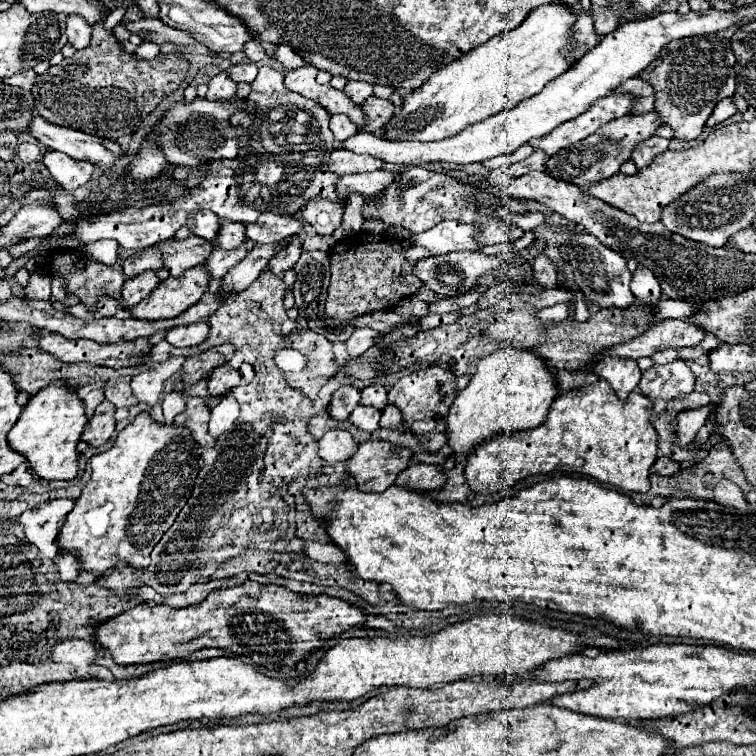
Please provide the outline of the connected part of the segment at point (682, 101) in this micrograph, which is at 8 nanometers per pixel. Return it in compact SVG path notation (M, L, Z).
M716 34L692 36L684 40L674 40L666 50L644 70L640 76L650 82L656 90L656 112L664 118L668 126L676 130L678 140L698 138L714 106L734 96L734 52L730 40L718 38Z

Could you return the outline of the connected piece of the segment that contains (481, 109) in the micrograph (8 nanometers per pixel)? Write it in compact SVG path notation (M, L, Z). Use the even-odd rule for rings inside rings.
M552 2L532 10L518 28L490 38L466 56L432 74L404 100L402 112L382 128L386 134L384 138L420 142L444 140L536 96L548 82L572 66L574 60L570 60L564 50L574 48L574 22L574 10L566 2Z

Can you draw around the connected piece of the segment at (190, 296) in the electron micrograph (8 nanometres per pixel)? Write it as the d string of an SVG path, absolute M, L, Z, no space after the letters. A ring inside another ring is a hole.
M196 266L178 278L168 276L156 286L152 296L144 298L140 304L136 304L136 308L128 308L128 312L140 320L178 316L202 298L202 294L208 290L208 282L210 276L202 266Z

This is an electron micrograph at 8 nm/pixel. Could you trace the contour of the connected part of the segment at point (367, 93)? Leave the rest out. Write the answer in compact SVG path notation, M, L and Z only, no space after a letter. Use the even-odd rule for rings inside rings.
M348 82L344 92L352 98L352 102L362 104L366 98L374 96L374 86L368 84L368 82Z

